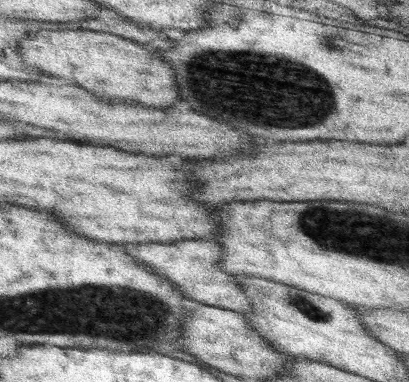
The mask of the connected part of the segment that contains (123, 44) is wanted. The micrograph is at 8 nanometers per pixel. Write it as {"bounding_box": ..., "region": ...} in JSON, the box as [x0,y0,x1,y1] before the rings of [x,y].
{"bounding_box":[18,30,180,108],"region":[[[90,30],[38,31],[21,39],[18,52],[28,62],[50,77],[74,80],[106,100],[128,100],[143,106],[167,108],[180,101],[176,72],[172,64],[158,54],[158,50],[144,49],[116,34]]]}

